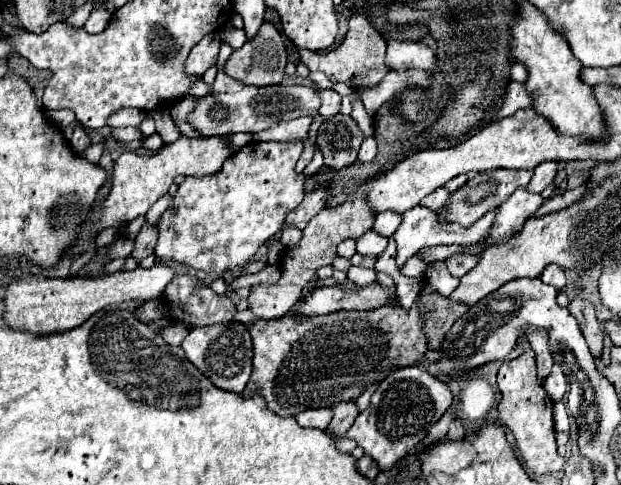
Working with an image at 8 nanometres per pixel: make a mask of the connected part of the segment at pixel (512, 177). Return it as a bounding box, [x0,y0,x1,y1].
[438,169,534,227]

